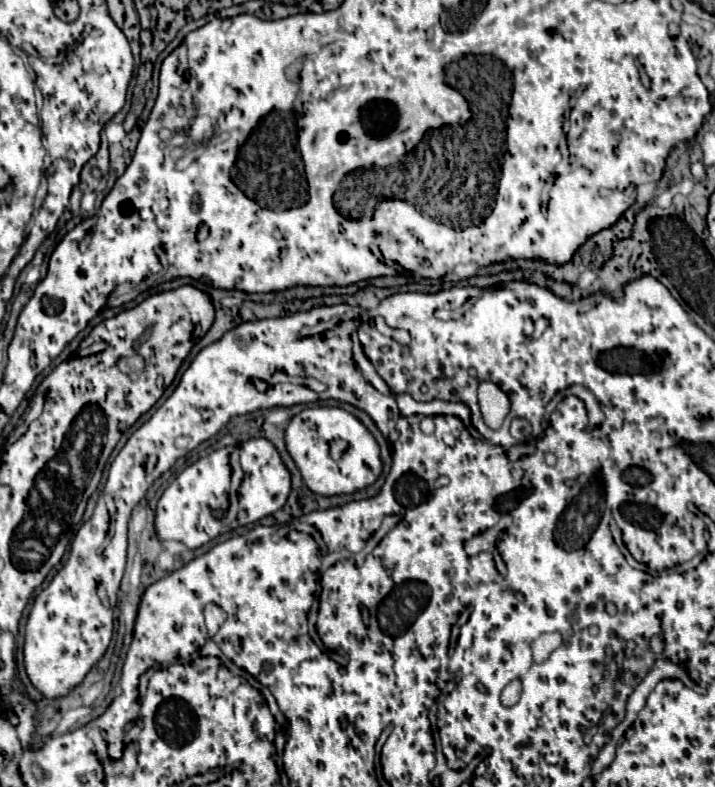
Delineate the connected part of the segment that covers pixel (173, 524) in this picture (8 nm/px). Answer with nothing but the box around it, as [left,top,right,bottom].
[156,447,231,550]

